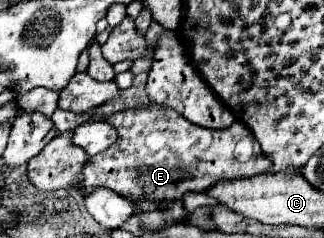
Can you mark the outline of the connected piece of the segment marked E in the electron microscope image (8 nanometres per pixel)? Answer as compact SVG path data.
M150 105L146 109L140 107L140 109L126 109L122 113L116 113L108 119L108 123L112 123L118 129L120 141L116 141L116 145L112 145L112 149L106 149L104 153L90 157L88 165L84 167L82 177L78 181L74 181L74 185L82 187L84 193L94 191L96 187L106 187L128 199L140 199L142 195L156 199L164 207L168 199L182 199L182 195L186 191L204 191L220 179L252 177L256 173L268 173L272 169L272 161L262 151L256 151L252 155L252 159L246 163L240 163L234 157L234 145L240 139L250 137L250 129L242 121L234 121L226 129L206 129L206 127L186 121L174 109L168 109L168 113L156 113L156 109L152 109L152 105Z

